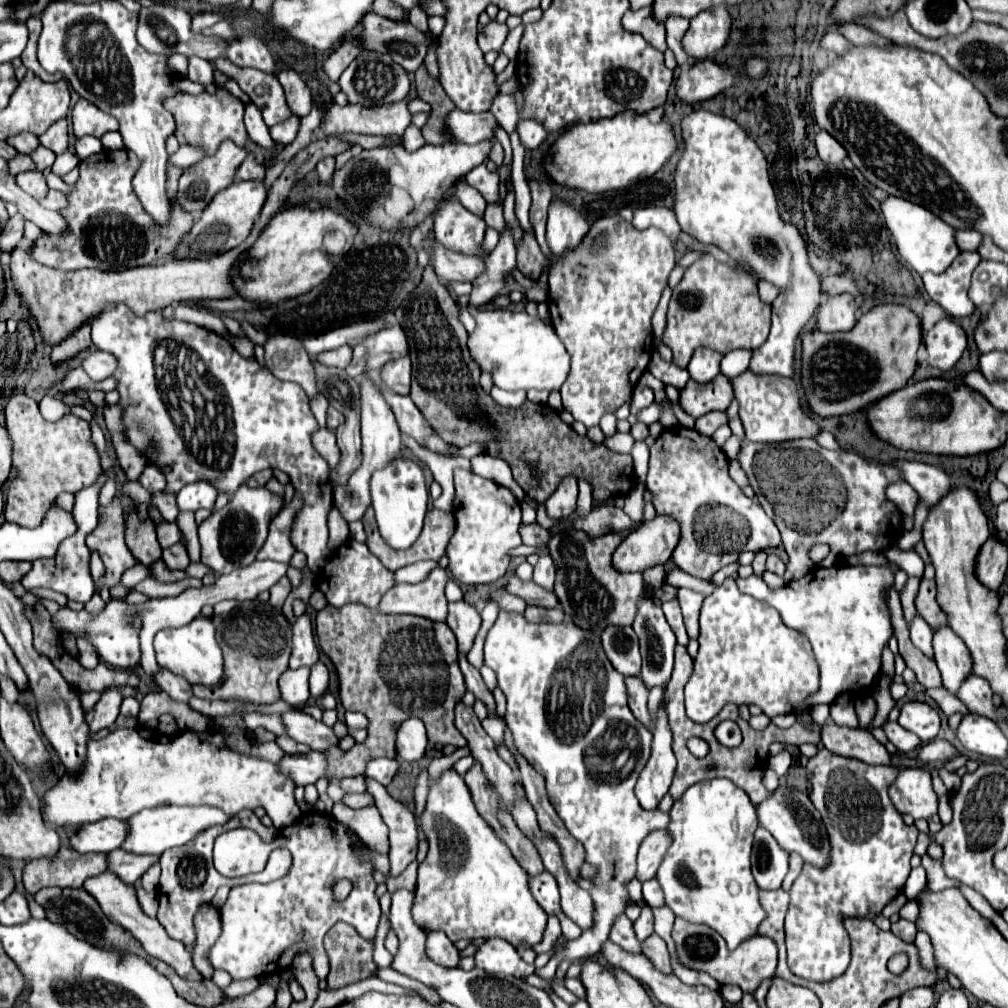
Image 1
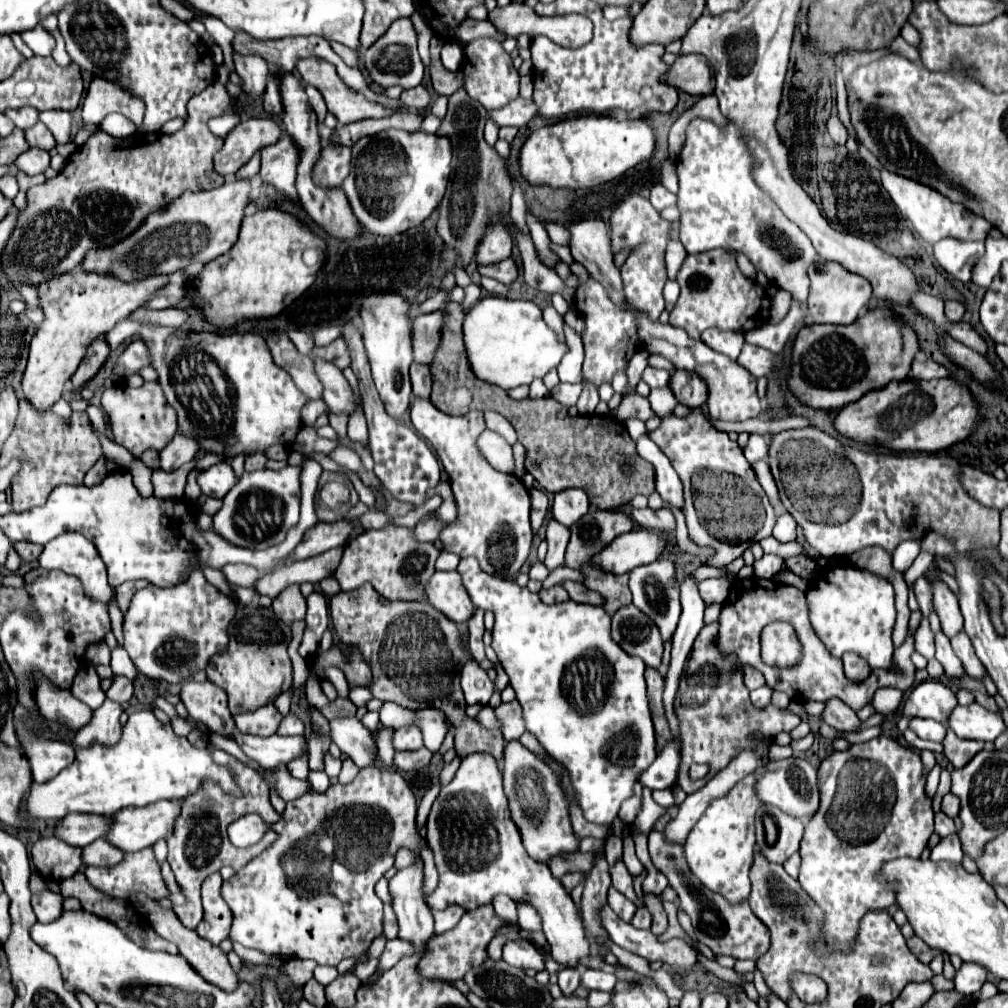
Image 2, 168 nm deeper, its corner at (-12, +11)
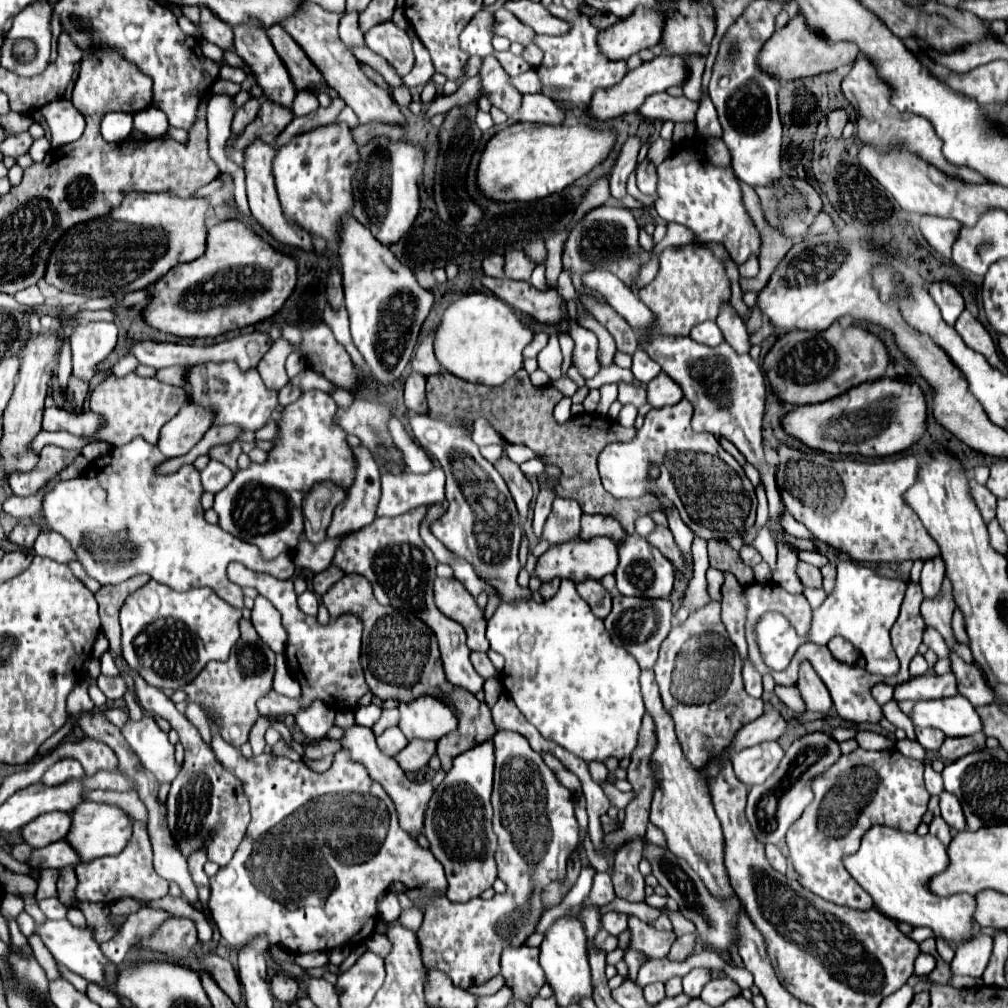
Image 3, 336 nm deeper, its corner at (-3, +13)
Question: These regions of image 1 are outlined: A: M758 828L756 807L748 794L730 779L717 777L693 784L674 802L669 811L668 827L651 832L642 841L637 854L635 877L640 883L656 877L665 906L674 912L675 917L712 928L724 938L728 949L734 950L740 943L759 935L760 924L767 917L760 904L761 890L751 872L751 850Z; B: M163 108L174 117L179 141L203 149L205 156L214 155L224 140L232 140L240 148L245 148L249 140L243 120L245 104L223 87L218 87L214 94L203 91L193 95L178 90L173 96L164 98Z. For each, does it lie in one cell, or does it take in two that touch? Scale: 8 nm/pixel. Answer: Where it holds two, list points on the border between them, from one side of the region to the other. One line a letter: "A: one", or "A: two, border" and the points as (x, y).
A: two, border (664, 831), (667, 833), (670, 842), (663, 853), (655, 873), (656, 876)
B: one

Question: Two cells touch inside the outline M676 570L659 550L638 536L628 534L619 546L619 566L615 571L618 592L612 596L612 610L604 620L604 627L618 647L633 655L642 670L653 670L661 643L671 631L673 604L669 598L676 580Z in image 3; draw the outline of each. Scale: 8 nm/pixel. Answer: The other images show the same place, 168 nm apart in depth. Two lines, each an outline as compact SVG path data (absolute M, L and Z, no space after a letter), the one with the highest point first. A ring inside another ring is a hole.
M634 533L628 534L627 538L621 542L619 546L619 566L614 574L617 580L618 594L652 601L654 599L667 599L673 591L673 582L676 580L675 572L671 561L655 547L652 547L646 538Z
M618 593L612 596L612 610L604 620L604 627L608 631L611 640L618 647L633 655L642 670L653 670L658 659L661 643L671 631L672 617L674 615L673 604L667 599L642 599L625 597Z

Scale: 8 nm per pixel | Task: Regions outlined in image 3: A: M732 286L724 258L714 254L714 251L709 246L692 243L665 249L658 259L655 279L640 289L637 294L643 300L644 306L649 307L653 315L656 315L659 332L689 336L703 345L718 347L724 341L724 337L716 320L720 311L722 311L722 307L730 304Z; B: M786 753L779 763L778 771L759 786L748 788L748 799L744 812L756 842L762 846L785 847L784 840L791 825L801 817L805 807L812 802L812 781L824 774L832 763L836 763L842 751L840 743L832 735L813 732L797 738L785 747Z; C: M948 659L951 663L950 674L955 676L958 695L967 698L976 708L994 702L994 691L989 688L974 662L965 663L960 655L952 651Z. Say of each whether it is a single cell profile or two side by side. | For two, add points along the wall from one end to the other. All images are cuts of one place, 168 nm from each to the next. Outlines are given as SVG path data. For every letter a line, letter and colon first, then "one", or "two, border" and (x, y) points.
A: two, border (715, 321), (706, 320), (699, 322), (689, 332), (689, 335)
B: one
C: one

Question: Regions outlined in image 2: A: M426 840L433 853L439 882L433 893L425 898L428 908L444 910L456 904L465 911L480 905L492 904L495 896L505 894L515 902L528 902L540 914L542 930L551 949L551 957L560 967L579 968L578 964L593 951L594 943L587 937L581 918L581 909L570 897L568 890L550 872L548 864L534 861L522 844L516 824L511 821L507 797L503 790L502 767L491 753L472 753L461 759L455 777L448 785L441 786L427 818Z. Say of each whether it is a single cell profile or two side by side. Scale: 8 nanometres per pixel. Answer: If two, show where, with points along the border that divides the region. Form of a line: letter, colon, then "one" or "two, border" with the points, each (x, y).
A: one

